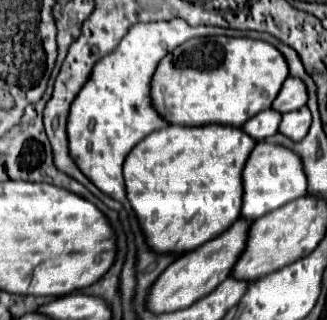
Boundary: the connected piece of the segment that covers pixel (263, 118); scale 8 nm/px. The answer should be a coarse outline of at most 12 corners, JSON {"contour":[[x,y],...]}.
{"contour":[[272,108],[258,112],[242,126],[260,142],[278,132],[282,114]]}

